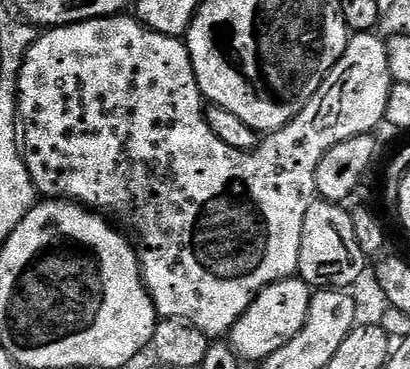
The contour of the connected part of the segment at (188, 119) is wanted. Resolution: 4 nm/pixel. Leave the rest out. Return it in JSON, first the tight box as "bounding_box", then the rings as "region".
{"bounding_box":[17,16,394,340],"region":[[[133,16],[92,18],[70,26],[54,26],[42,34],[45,34],[42,38],[41,35],[34,37],[32,46],[24,51],[19,62],[21,71],[17,77],[19,145],[34,188],[38,195],[45,198],[66,198],[71,202],[80,202],[83,206],[116,219],[137,245],[141,275],[158,315],[161,318],[189,322],[211,340],[220,339],[232,331],[233,325],[238,318],[244,316],[259,291],[298,273],[303,220],[307,216],[307,208],[311,208],[317,194],[317,165],[323,160],[324,154],[335,145],[360,134],[373,134],[376,126],[385,122],[387,98],[391,96],[394,83],[391,68],[387,64],[385,42],[373,32],[354,33],[349,39],[349,47],[345,49],[344,56],[337,61],[335,68],[331,68],[317,95],[309,101],[299,116],[295,116],[295,120],[291,120],[281,130],[274,130],[272,134],[262,137],[256,150],[236,150],[223,144],[223,140],[219,140],[219,136],[215,136],[215,132],[211,132],[207,124],[205,110],[203,105],[201,106],[203,95],[197,77],[193,74],[193,62],[189,58],[186,43],[182,39],[163,36],[159,32],[149,30]]]}

